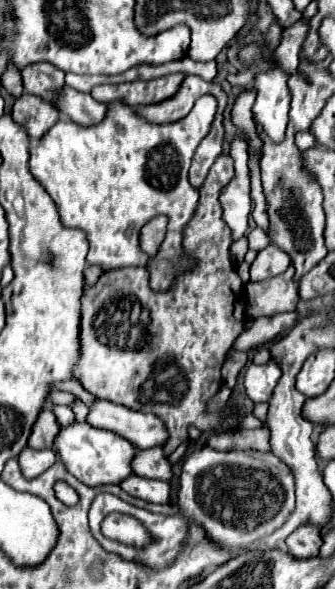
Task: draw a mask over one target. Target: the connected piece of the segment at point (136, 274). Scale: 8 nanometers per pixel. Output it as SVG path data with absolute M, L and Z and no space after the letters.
M221 154L215 164L211 166L205 182L201 184L199 192L201 192L201 198L199 198L199 206L191 218L191 222L185 226L183 230L183 252L189 256L189 258L195 258L195 266L189 268L189 270L183 270L177 274L173 286L169 290L153 290L149 286L149 270L147 268L119 268L119 270L109 270L109 272L103 272L103 276L99 278L99 282L91 288L85 288L83 290L83 314L81 314L81 324L79 324L79 362L75 364L73 368L73 378L93 396L97 398L103 398L103 400L109 400L109 402L115 402L115 404L121 404L125 408L131 408L131 410L139 410L139 412L145 412L145 414L155 414L157 418L163 420L165 428L169 430L169 438L167 438L167 446L163 446L163 454L171 454L177 450L177 446L181 446L185 442L185 436L187 436L187 426L197 426L201 432L205 430L213 430L221 424L221 414L225 416L225 410L221 410L219 414L207 414L205 412L205 404L211 396L217 394L219 390L219 384L221 384L221 364L225 362L225 356L233 344L233 340L243 332L243 322L245 322L245 290L243 290L243 282L231 262L231 230L229 226L225 224L223 220L223 208L221 208L221 202L219 202L219 196L223 192L223 188L235 178L235 168L233 168L233 158L227 156L227 154Z

